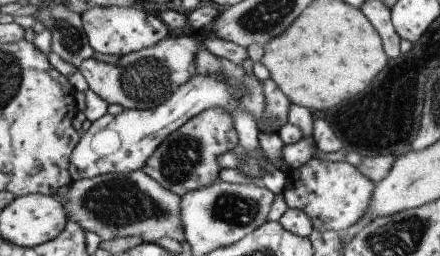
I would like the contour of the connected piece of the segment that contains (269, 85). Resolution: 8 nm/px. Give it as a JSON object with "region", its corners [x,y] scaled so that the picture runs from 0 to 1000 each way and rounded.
{"region":[[[614,301],[598,324],[605,363],[605,441],[600,480],[589,480],[586,504],[593,516],[632,512],[657,477],[661,387],[636,348],[623,305]]]}

